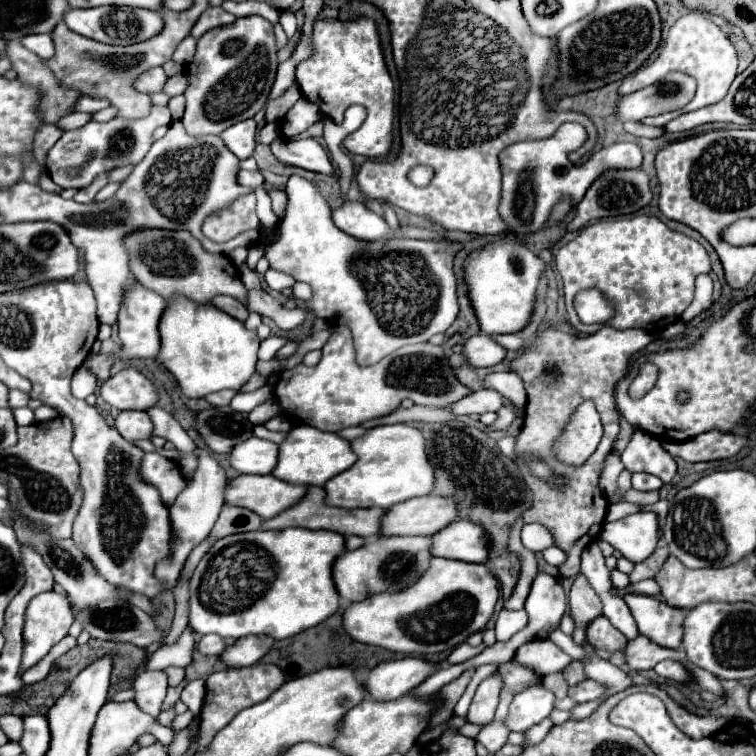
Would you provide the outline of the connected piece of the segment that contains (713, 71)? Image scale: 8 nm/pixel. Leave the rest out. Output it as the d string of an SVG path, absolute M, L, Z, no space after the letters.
M690 11L688 15L680 17L672 25L668 37L660 43L658 49L656 59L648 59L642 67L638 67L638 71L634 71L623 80L619 87L621 95L637 91L648 84L656 84L672 71L680 71L698 81L698 91L694 99L682 109L682 113L688 113L704 105L712 105L716 103L716 99L722 99L728 93L728 87L732 85L738 73L738 59L736 59L734 45L728 41L722 29L710 21L708 15L698 11Z

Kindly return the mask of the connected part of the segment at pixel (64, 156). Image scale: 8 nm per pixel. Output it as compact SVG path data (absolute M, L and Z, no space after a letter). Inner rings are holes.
M152 105L148 117L142 117L142 119L122 119L122 117L116 117L112 121L106 121L106 123L90 121L84 127L66 131L56 141L56 145L48 151L48 175L62 189L84 189L100 173L140 163L144 159L144 155L148 153L152 141L154 141L152 139L154 129L160 127L162 123L170 125L170 111L168 111L168 107ZM72 165L80 165L82 167L82 175L78 179L68 179L66 173L64 173Z

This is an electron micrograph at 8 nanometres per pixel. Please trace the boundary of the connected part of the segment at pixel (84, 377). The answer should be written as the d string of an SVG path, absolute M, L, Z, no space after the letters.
M88 359L78 367L78 371L72 377L72 395L76 399L86 399L88 395L92 395L96 389L96 377L92 375L90 367L88 367Z

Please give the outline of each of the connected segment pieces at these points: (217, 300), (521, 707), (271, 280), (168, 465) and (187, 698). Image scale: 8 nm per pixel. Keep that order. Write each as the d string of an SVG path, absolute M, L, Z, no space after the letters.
M218 295L218 297L214 297L210 303L212 303L214 307L218 307L220 311L224 311L224 313L232 315L232 317L234 317L234 319L238 319L238 321L246 321L246 317L250 315L250 313L248 313L248 309L244 307L244 303L240 303L238 299L232 299L232 297Z
M530 687L514 695L504 725L510 731L526 731L550 715L554 695L544 687Z
M268 269L264 273L264 281L274 291L282 291L282 289L290 288L294 285L294 279L292 277L280 271L274 271L274 269Z
M158 451L146 453L142 457L140 477L144 483L148 483L160 491L162 503L166 503L166 507L170 507L176 501L176 497L182 493L182 489L186 489L186 485L188 485L180 471L178 461L166 459Z
M196 680L186 685L181 693L181 701L194 713L195 717L199 716L204 699L206 696L206 684L204 680Z

